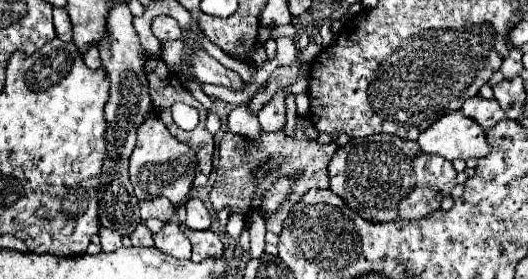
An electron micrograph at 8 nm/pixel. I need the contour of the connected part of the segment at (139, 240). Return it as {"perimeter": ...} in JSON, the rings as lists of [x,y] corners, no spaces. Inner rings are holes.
{"perimeter":[[[139,223],[139,225],[135,227],[135,231],[131,233],[131,241],[133,241],[135,247],[151,247],[151,245],[153,245],[153,235],[151,235],[151,231],[147,229],[145,223]]]}

